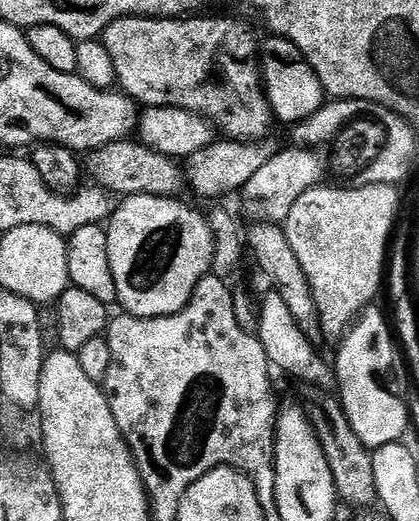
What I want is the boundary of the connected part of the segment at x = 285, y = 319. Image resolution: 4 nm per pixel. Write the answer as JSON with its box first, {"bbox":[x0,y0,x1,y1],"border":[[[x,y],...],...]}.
{"bbox":[258,291,338,393],"border":[[[275,291],[268,292],[264,301],[260,303],[260,321],[258,340],[264,347],[265,355],[268,356],[273,368],[278,368],[286,374],[300,379],[308,385],[314,385],[322,390],[322,393],[334,393],[338,390],[338,374],[335,366],[330,364],[318,353],[317,347],[296,321],[284,297]]]}

